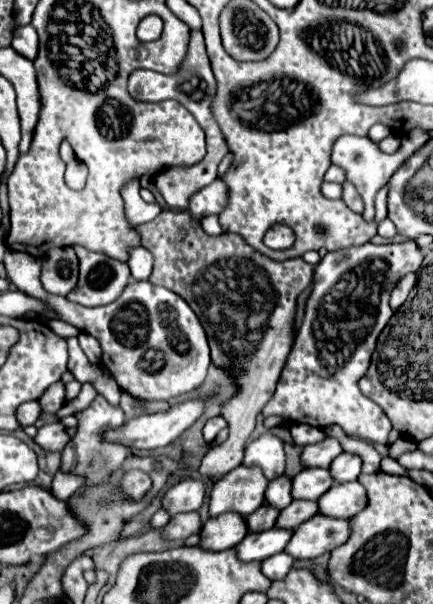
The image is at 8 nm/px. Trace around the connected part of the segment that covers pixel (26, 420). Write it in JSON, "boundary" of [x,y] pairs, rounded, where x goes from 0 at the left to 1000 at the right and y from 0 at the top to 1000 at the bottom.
{"boundary":[[[65,664],[65,667],[46,671],[42,694],[46,694],[51,707],[60,707],[60,704],[79,704],[79,700],[88,697],[92,684],[97,684],[97,674],[92,674],[92,667],[88,667],[88,664]]]}

